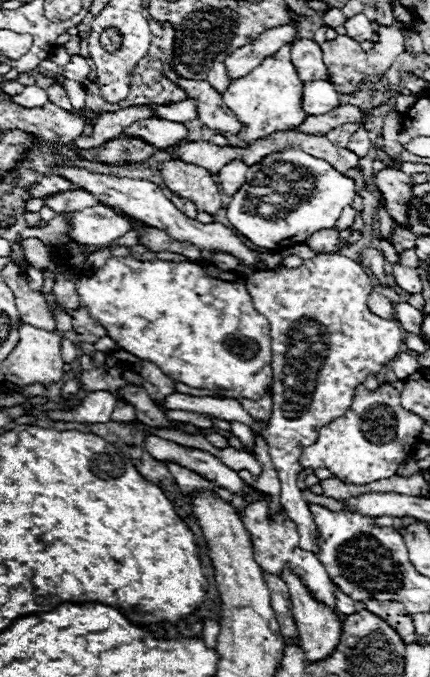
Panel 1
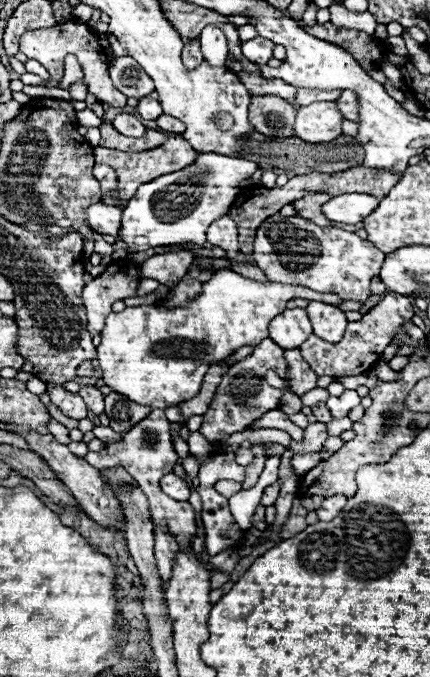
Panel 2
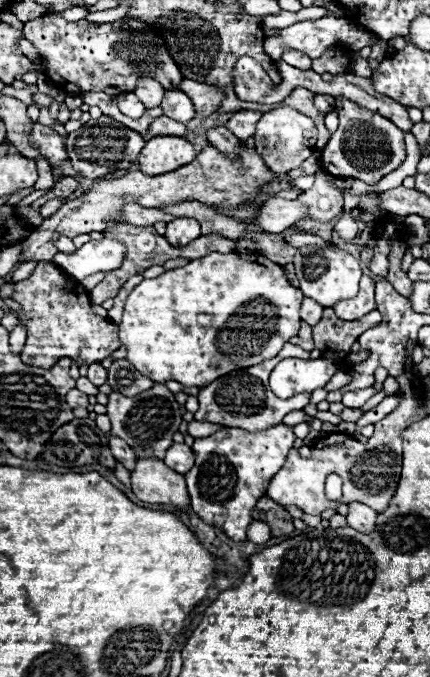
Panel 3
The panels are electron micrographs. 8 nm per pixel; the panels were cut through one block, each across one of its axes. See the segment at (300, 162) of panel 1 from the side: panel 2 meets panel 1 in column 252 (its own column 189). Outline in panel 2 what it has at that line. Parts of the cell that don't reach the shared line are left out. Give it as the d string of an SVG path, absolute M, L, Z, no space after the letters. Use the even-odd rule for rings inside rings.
M198 154L194 164L158 176L138 188L134 198L124 206L120 240L128 244L130 252L140 252L156 246L174 244L204 244L206 230L212 222L224 216L240 192L242 180L248 180L258 170L256 162L244 158L230 158L220 154Z

